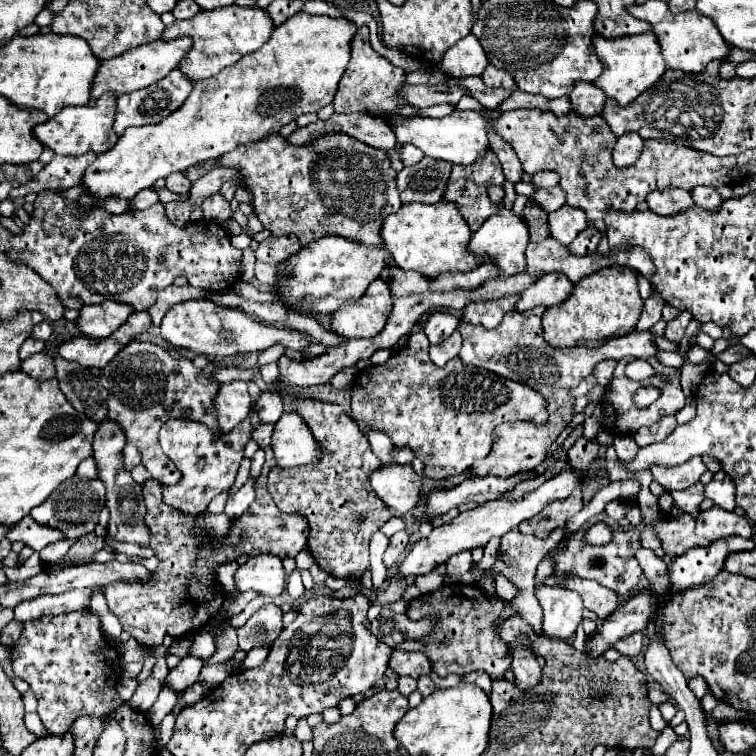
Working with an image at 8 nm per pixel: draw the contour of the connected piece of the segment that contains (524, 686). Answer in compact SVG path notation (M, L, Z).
M523 642L509 646L509 654L513 658L513 674L515 674L515 684L519 690L531 690L539 684L541 680L541 666L537 664L535 656L531 650L523 646Z

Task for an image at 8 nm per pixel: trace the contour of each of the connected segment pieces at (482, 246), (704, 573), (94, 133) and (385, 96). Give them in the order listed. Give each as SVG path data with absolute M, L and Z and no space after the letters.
M499 208L499 212L489 216L489 220L485 220L485 224L473 234L473 238L469 242L469 252L473 252L475 256L483 256L485 260L497 264L501 276L509 278L527 268L527 262L525 262L527 242L529 242L529 230L527 230L523 218L517 216L513 210Z
M733 536L733 538L717 540L705 548L691 548L689 552L685 552L685 556L675 558L667 568L671 594L685 592L693 586L703 584L705 580L711 580L713 576L717 576L717 572L723 570L725 558L729 554L745 552L753 546L755 546L753 538L745 540L745 538Z
M105 92L101 98L97 98L97 102L93 106L69 106L63 108L57 116L53 116L51 120L37 124L33 128L33 134L37 136L37 140L51 148L55 154L59 156L81 156L85 152L95 152L101 154L109 148L113 148L113 144L117 142L115 132L111 132L113 128L113 120L115 120L115 108L117 108L117 98L113 92Z
M359 26L353 40L351 40L351 60L349 66L339 82L333 106L335 112L369 112L375 116L385 116L387 112L395 112L405 106L405 102L399 98L399 88L405 84L405 70L395 68L389 60L379 56L371 44L369 44L369 28Z

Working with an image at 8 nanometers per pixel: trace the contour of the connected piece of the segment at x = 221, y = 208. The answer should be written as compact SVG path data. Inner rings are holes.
M211 194L209 198L205 198L201 208L203 208L205 220L213 220L217 224L223 224L231 216L229 202L221 194Z

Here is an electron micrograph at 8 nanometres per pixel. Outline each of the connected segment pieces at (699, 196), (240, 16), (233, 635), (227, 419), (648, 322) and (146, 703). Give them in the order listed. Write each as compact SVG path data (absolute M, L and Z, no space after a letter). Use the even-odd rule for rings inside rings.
M709 186L693 188L691 196L693 196L695 206L699 206L699 208L703 208L707 212L717 212L721 208L721 204L723 204L721 194L715 188L709 188Z
M225 6L219 10L201 10L197 12L197 16L189 20L175 20L173 26L165 28L165 32L161 34L161 40L181 38L183 34L193 38L193 46L187 52L187 56L181 60L179 70L191 82L197 82L197 80L217 76L223 68L233 66L237 60L241 60L241 56L259 50L269 40L271 32L273 32L273 22L267 16L267 12L263 12L261 8Z
M226 626L219 632L219 638L216 642L217 650L208 659L208 664L223 662L233 656L238 649L237 633L234 628Z
M245 382L223 384L215 400L215 410L219 414L221 430L231 432L237 424L241 424L249 414L249 404L251 398Z
M653 292L653 294L645 300L645 308L643 308L643 314L641 314L635 330L637 330L637 332L645 332L645 330L649 330L655 322L659 322L659 320L661 320L661 310L663 310L663 306L665 306L665 302L661 300L661 296L659 296L657 292Z
M153 676L145 678L145 680L137 686L133 698L129 700L129 706L131 706L133 710L147 712L147 710L153 706L153 702L157 700L159 690L161 690L161 682L159 682L159 680L155 680Z

